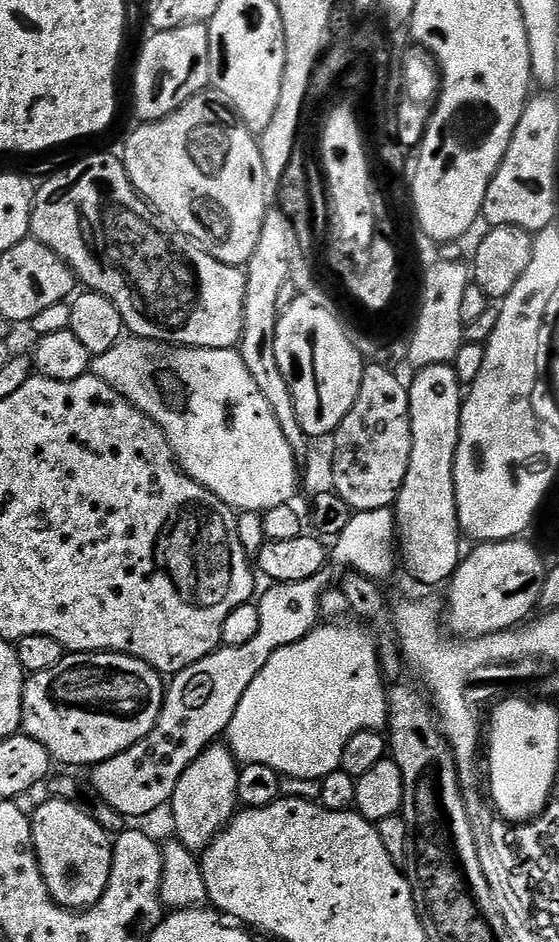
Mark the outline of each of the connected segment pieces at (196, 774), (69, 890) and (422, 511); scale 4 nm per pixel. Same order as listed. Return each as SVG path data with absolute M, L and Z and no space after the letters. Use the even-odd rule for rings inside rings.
M209 746L197 760L190 762L174 786L170 801L175 839L193 854L203 853L219 832L228 827L238 811L238 778L241 765L227 746Z
M45 799L45 804L31 813L32 837L36 847L36 861L40 863L40 873L48 887L52 899L65 910L87 910L102 898L108 885L110 870L112 869L113 841L107 832L98 826L95 815L85 810L79 804L71 804L65 800Z
M435 364L421 368L409 383L411 416L411 458L407 468L406 480L399 498L396 499L396 534L398 556L401 569L416 582L424 586L445 585L462 559L460 552L460 519L457 516L456 491L454 490L453 466L456 461L456 448L460 437L461 410L463 408L464 388L453 365Z

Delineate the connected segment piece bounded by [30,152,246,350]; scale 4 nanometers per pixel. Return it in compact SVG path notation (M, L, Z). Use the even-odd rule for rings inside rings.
M96 152L93 156L88 156L85 160L70 165L65 172L50 177L44 185L39 185L36 188L30 232L35 239L41 240L46 246L50 246L50 250L54 250L54 254L61 256L72 267L72 273L85 289L100 292L106 298L110 298L110 302L114 302L114 306L118 306L118 314L122 314L125 329L133 337L142 340L155 340L161 344L181 348L222 350L223 348L236 348L239 345L244 329L244 307L246 306L246 278L244 272L239 267L218 262L218 258L211 256L206 249L198 244L193 244L189 236L184 236L181 232L166 226L165 221L157 215L152 205L136 191L136 188L130 182L128 172L124 168L124 161L119 155L111 156L108 152Z

